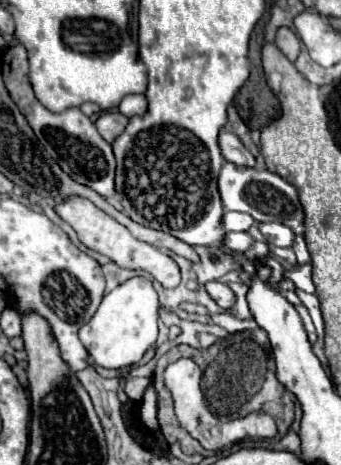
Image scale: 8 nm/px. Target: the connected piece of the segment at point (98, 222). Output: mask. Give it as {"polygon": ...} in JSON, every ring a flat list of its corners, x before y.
{"polygon":[[67,198,63,204,59,204,57,208,57,214,69,222,73,226,73,230,77,232,79,240,89,246,91,250,99,252,99,254,105,254,109,256,113,262,117,262,119,266,123,268,131,268,131,270,145,270,149,272,155,280,159,280,165,288,173,288,177,286,177,282,181,282,181,272,179,272,179,266,177,262,167,256,165,252,157,250,155,246,143,242,143,240,137,240,131,236,131,232,121,226,119,222,115,222,111,216,107,216,105,212,101,212,97,206,93,206,93,202,85,200,85,198]]}

